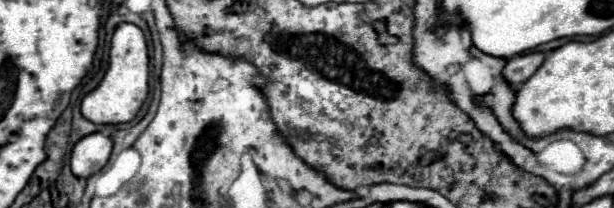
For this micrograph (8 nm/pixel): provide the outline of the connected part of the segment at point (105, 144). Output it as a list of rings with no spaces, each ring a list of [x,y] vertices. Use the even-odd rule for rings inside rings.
[[[95,132],[81,138],[71,152],[71,172],[77,178],[89,178],[91,174],[99,172],[107,164],[111,156],[111,148],[113,142],[105,134]]]

